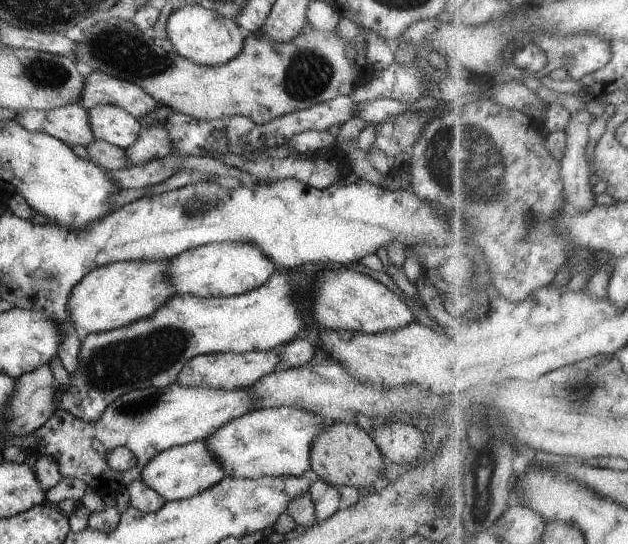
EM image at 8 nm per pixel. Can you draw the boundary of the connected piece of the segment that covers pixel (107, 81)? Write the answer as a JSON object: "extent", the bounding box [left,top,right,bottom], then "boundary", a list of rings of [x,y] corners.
{"extent":[77,70,162,119],"boundary":[[[97,70],[85,78],[83,98],[77,105],[89,111],[105,104],[119,106],[137,119],[162,106],[139,86]]]}

